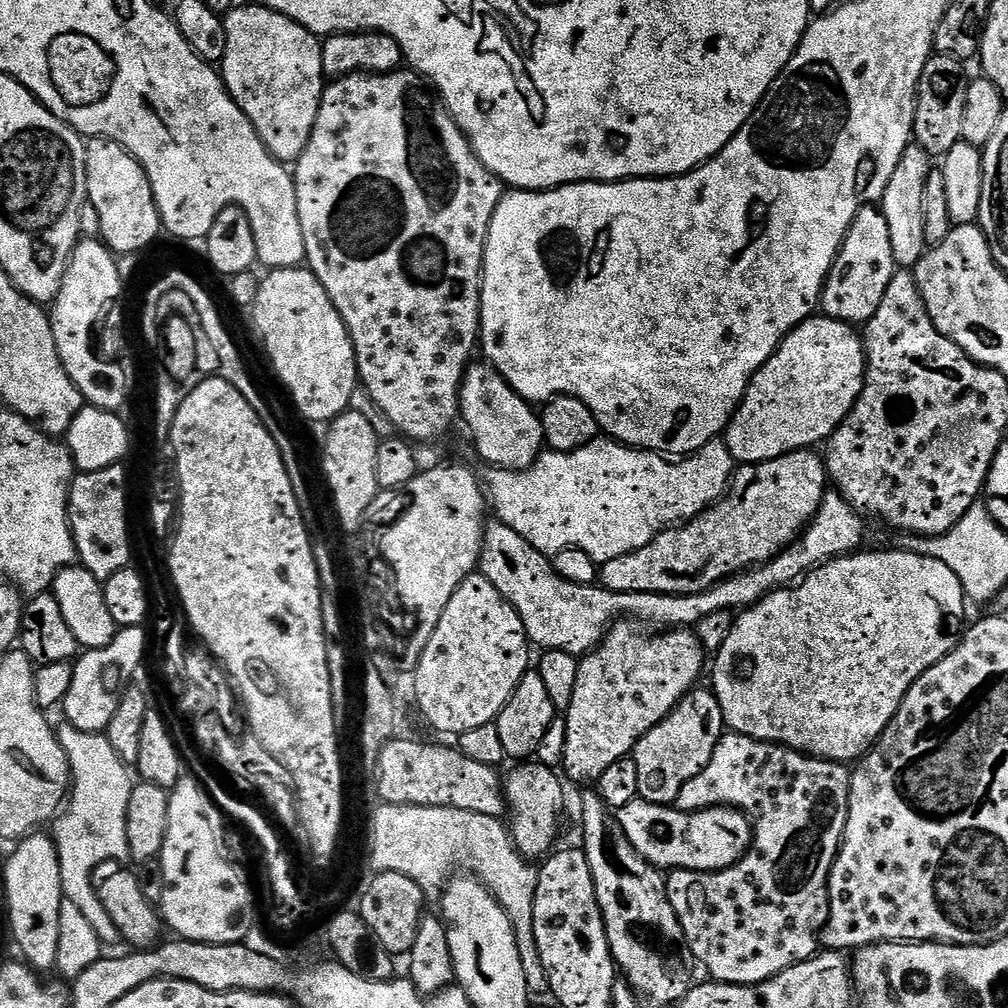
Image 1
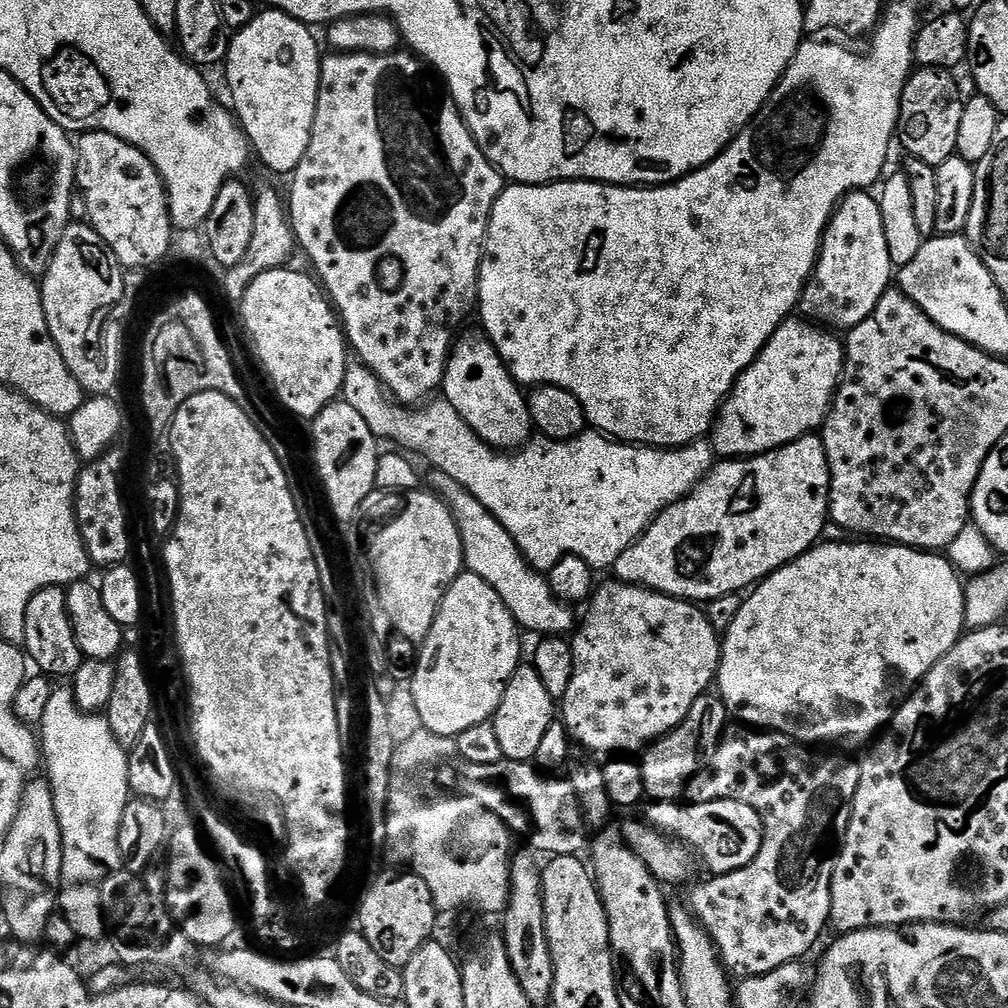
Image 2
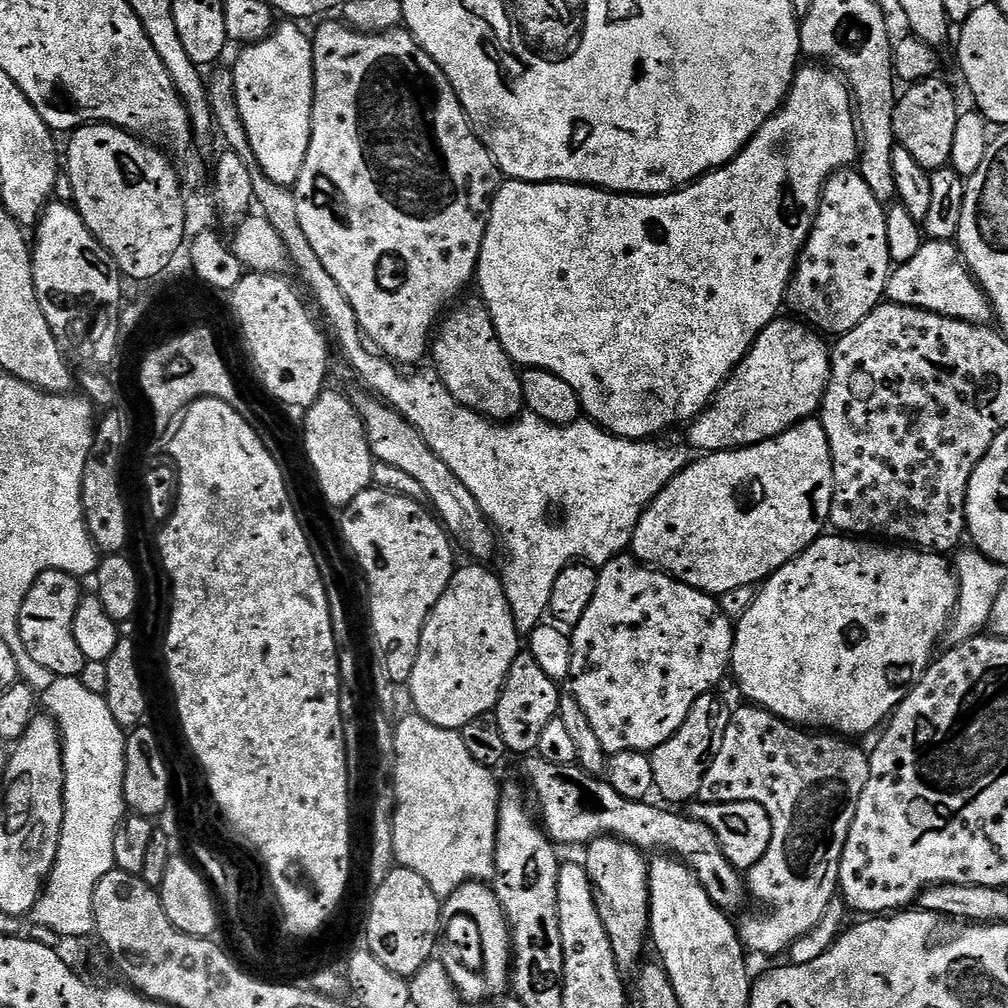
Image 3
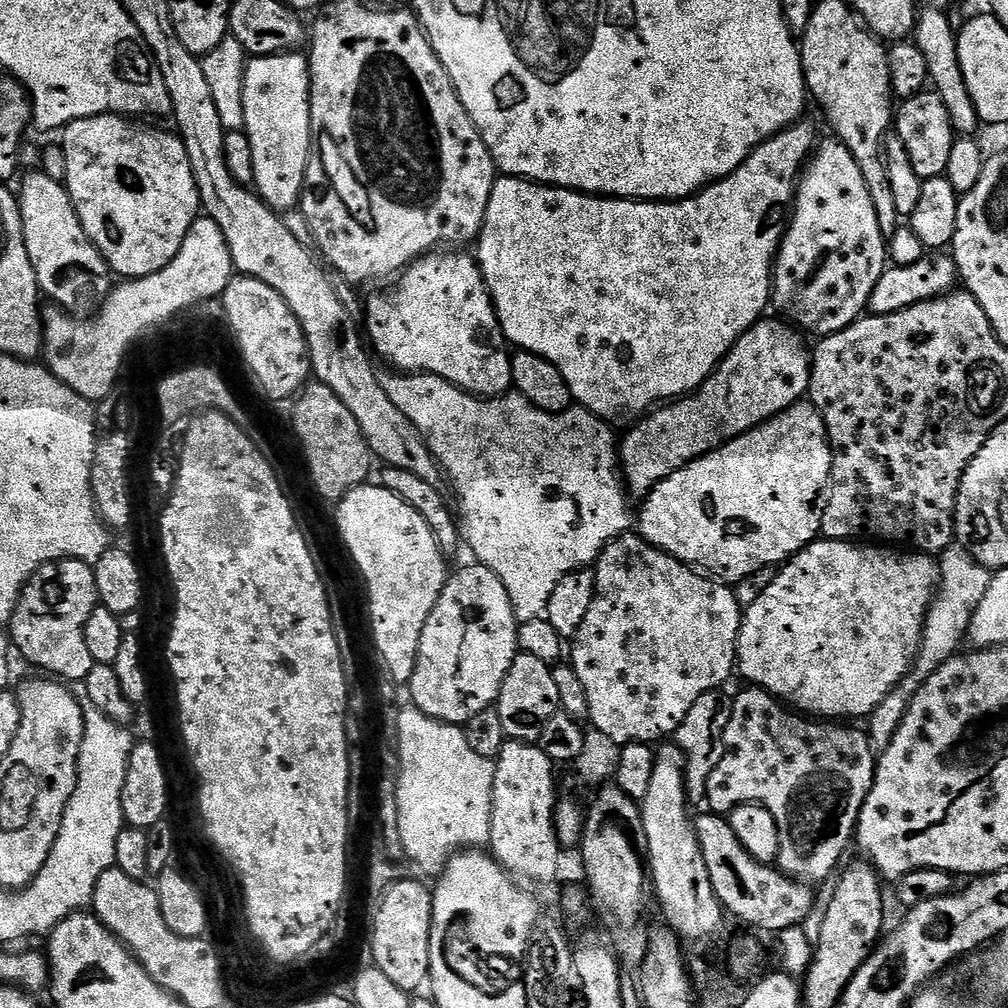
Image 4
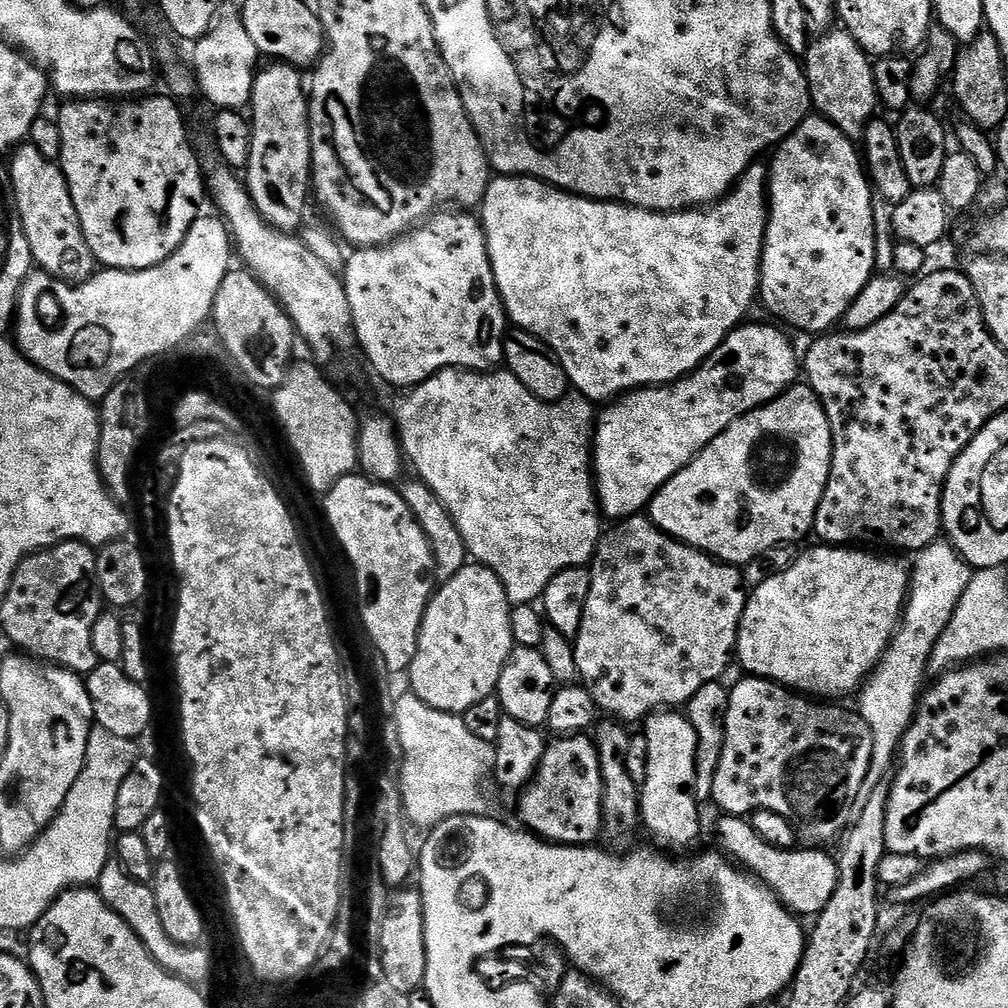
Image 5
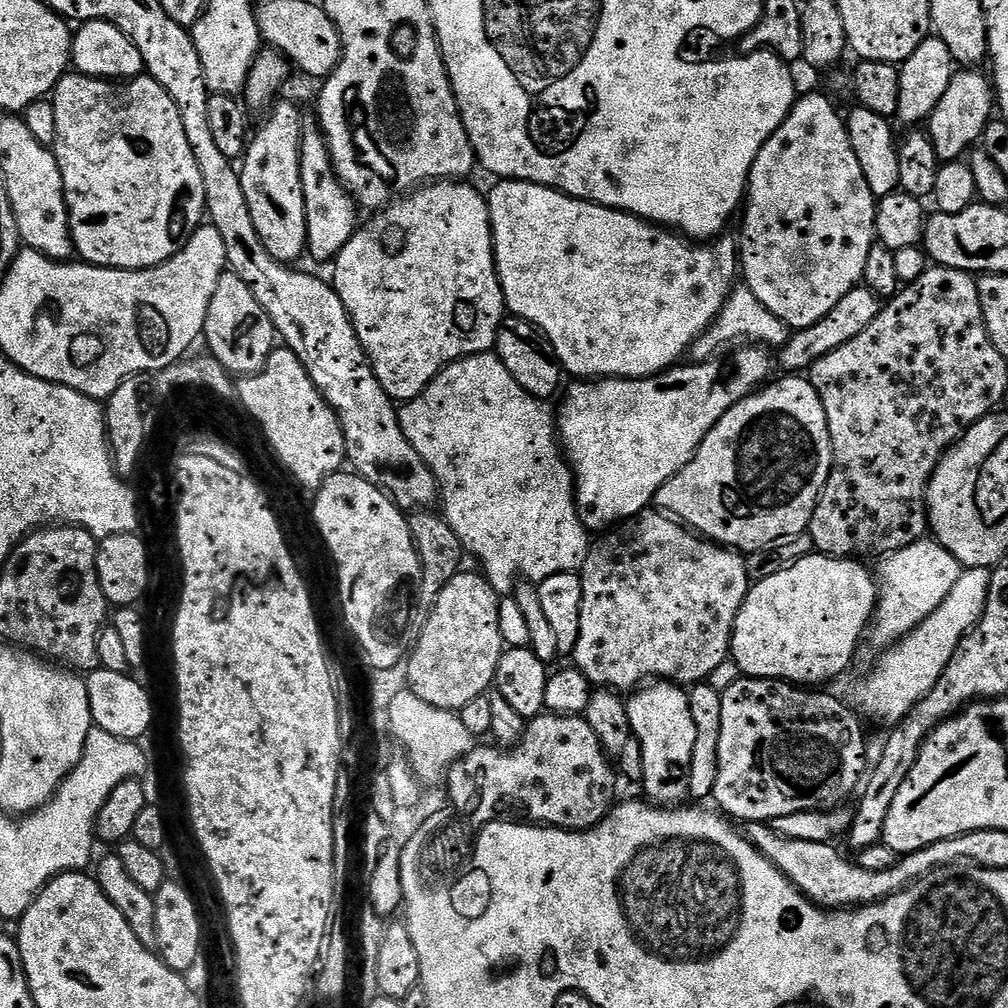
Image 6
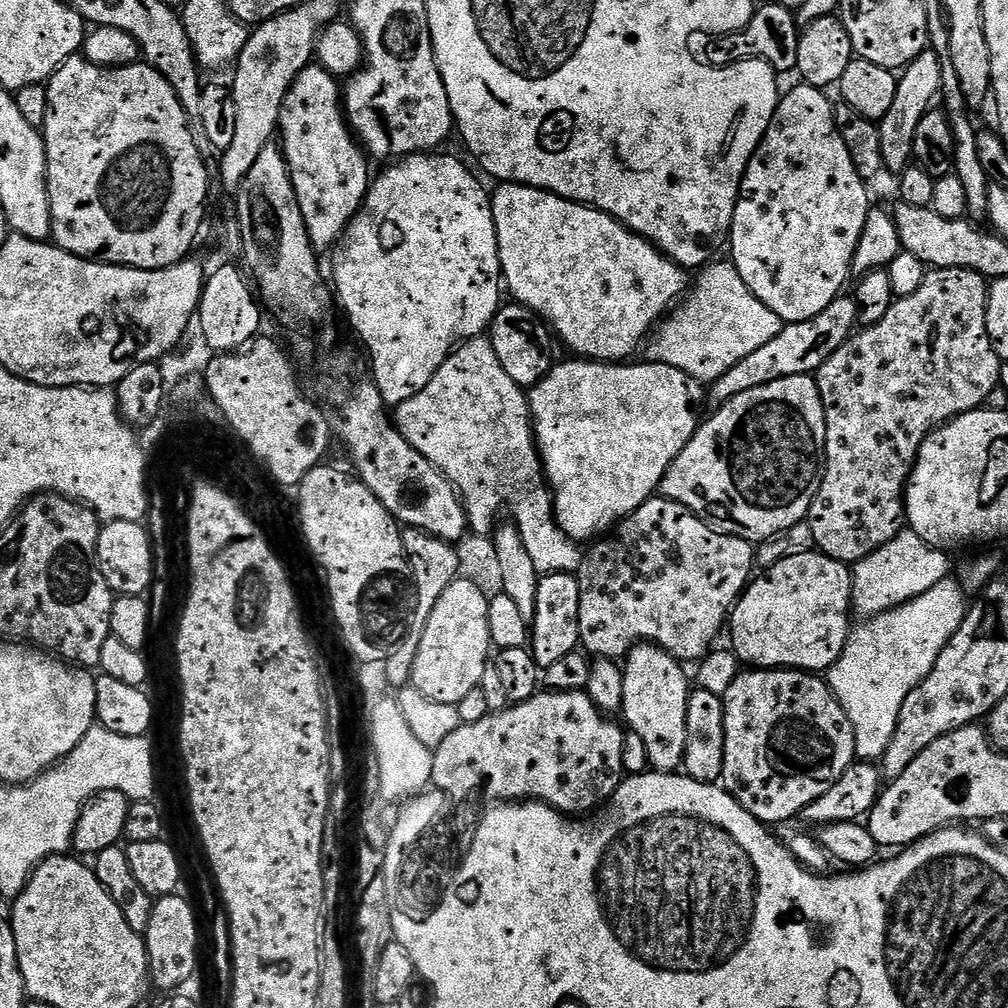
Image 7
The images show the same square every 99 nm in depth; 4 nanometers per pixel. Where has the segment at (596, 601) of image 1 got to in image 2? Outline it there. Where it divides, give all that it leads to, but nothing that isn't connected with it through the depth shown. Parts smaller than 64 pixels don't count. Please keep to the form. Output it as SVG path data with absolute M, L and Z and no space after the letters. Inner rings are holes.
M435 470L429 473L426 480L427 483L428 480L432 483L429 484L431 491L452 511L452 517L458 526L464 551L464 568L478 574L482 582L490 582L490 586L494 586L498 598L502 598L506 610L510 610L517 625L525 633L540 632L536 634L541 637L571 633L578 624L578 616L572 613L575 611L552 593L547 575L533 568L524 556L524 551L514 542L514 538L510 538L506 526L502 526L502 522L498 522L498 518L494 518L494 514L490 514L490 510L486 510L486 506L482 506L482 502L478 502L470 490L466 490L466 486L454 482L450 474Z

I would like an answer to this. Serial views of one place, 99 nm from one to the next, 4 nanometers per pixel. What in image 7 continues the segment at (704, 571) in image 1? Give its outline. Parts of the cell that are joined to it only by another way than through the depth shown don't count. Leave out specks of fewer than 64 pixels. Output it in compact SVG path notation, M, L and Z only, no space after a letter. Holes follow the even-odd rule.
M812 376L778 378L730 398L715 411L697 428L694 438L686 442L682 454L674 458L662 478L659 495L686 506L706 526L743 540L772 540L790 531L795 524L803 525L824 481L826 414L815 379Z

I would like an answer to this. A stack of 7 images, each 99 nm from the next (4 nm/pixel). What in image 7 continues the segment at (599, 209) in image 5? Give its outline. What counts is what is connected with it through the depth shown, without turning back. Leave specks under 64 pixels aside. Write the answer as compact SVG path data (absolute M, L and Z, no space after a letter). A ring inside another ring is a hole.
M501 183L497 192L491 193L492 213L494 214L494 226L498 238L498 250L500 251L500 270L503 283L512 291L511 299L515 303L523 304L525 308L532 309L537 316L543 318L549 329L568 348L573 348L577 357L586 360L602 360L605 362L624 362L636 351L641 351L642 345L649 339L650 333L659 325L660 321L681 303L682 297L689 291L690 276L679 264L675 264L670 257L664 255L659 248L655 248L649 240L644 240L637 232L631 232L625 224L600 212L596 208L590 208L587 204L575 204L573 200L567 200L556 196L553 192L547 192L541 188L531 188L525 184Z

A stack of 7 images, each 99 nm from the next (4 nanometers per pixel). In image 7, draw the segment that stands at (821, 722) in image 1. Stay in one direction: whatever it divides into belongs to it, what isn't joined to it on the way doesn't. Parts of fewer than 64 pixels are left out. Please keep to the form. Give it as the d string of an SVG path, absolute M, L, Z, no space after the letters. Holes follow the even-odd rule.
M819 550L811 551L782 557L761 576L759 573L744 589L736 607L730 613L730 648L736 653L737 661L744 663L745 660L748 663L745 665L753 669L794 668L813 674L827 673L834 666L834 662L838 662L850 635L848 612L850 616L852 568L840 560L825 556Z

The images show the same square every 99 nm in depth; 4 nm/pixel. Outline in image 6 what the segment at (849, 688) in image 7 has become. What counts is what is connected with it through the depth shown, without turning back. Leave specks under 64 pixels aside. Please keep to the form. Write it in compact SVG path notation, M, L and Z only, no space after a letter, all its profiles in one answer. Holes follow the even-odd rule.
M987 568L961 571L958 583L950 594L946 594L946 602L942 602L942 606L938 606L938 610L934 610L934 614L923 620L910 635L879 653L877 660L880 661L873 666L872 673L860 688L860 704L864 707L865 717L873 716L876 720L885 720L888 726L895 726L919 700L934 690L938 678L942 678L942 670L946 670L954 656L954 650L958 650L965 634L980 621L991 577Z

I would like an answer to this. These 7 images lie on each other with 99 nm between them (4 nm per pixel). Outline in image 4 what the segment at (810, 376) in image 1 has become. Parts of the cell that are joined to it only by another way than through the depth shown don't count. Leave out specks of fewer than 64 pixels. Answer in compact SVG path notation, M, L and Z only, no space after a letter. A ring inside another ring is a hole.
M761 318L752 329L724 355L722 362L712 371L710 378L702 387L687 396L680 397L649 411L639 422L633 423L632 428L618 444L622 475L626 488L633 497L643 498L651 492L652 487L662 482L670 474L684 468L691 460L705 456L715 448L721 448L729 440L746 434L751 428L764 424L771 416L784 412L792 404L799 404L808 396L808 383L812 373L812 358L809 345L804 345L805 337L791 323L783 319L768 320Z

